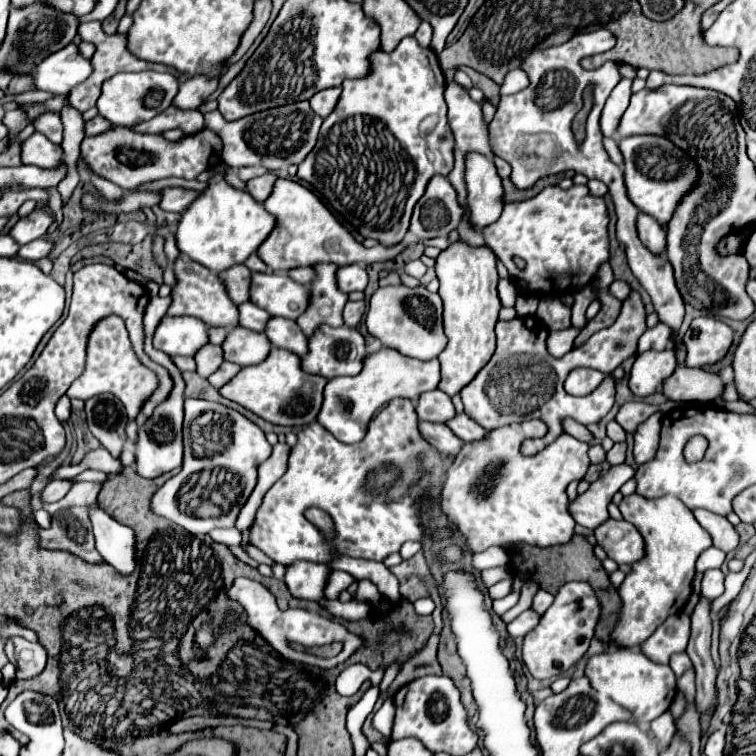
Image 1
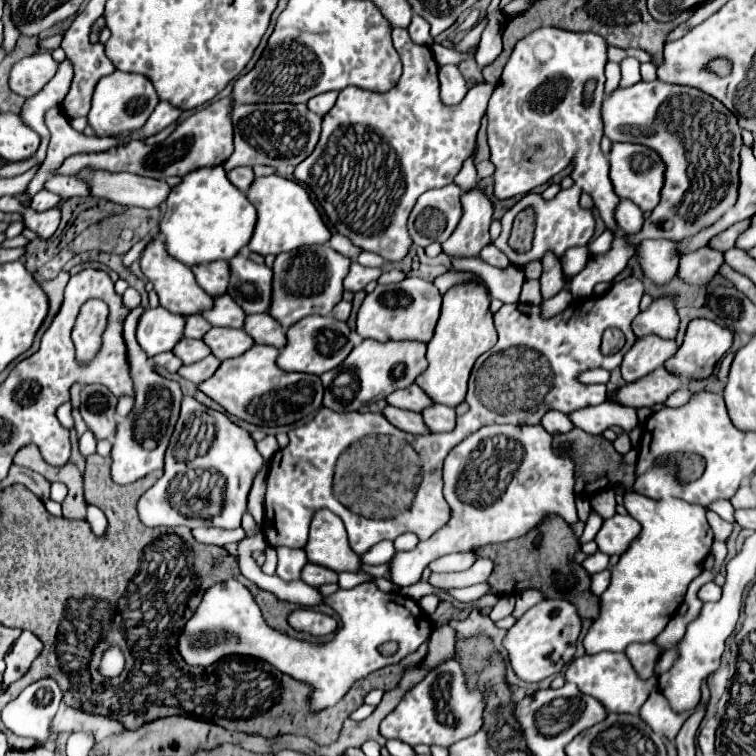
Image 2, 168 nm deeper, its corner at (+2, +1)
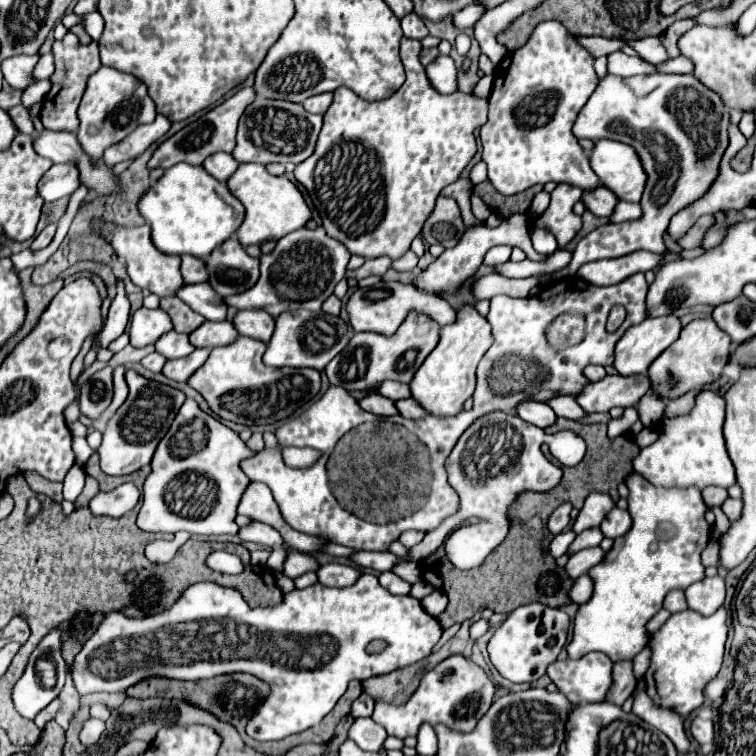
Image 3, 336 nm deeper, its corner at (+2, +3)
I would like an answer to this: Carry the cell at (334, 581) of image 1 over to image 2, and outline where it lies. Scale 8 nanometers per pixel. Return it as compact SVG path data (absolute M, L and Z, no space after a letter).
M307 564L303 570L301 570L301 580L307 582L309 586L321 586L321 584L327 584L327 582L337 582L337 574L325 566L317 566L317 564Z

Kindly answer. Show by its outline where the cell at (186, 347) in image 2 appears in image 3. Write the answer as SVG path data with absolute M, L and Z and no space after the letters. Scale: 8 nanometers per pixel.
M171 330L171 332L167 332L161 340L157 340L155 350L157 350L159 354L163 354L165 358L173 360L173 358L189 356L189 352L193 352L195 346L189 342L189 336L187 336L187 334L179 334L179 332Z

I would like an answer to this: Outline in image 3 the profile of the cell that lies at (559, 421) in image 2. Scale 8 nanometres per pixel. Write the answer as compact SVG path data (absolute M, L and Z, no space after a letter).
M537 402L521 404L521 408L517 408L517 414L519 414L525 422L535 424L535 426L539 426L539 428L553 426L555 420L557 420L557 414L553 412L551 406L547 406L547 404L537 404Z

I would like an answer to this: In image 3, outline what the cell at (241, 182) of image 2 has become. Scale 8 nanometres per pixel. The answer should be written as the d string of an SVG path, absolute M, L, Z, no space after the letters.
M219 152L219 154L209 156L209 160L205 160L203 168L205 168L211 176L215 176L219 182L227 182L229 176L239 168L239 162L237 162L231 154Z

